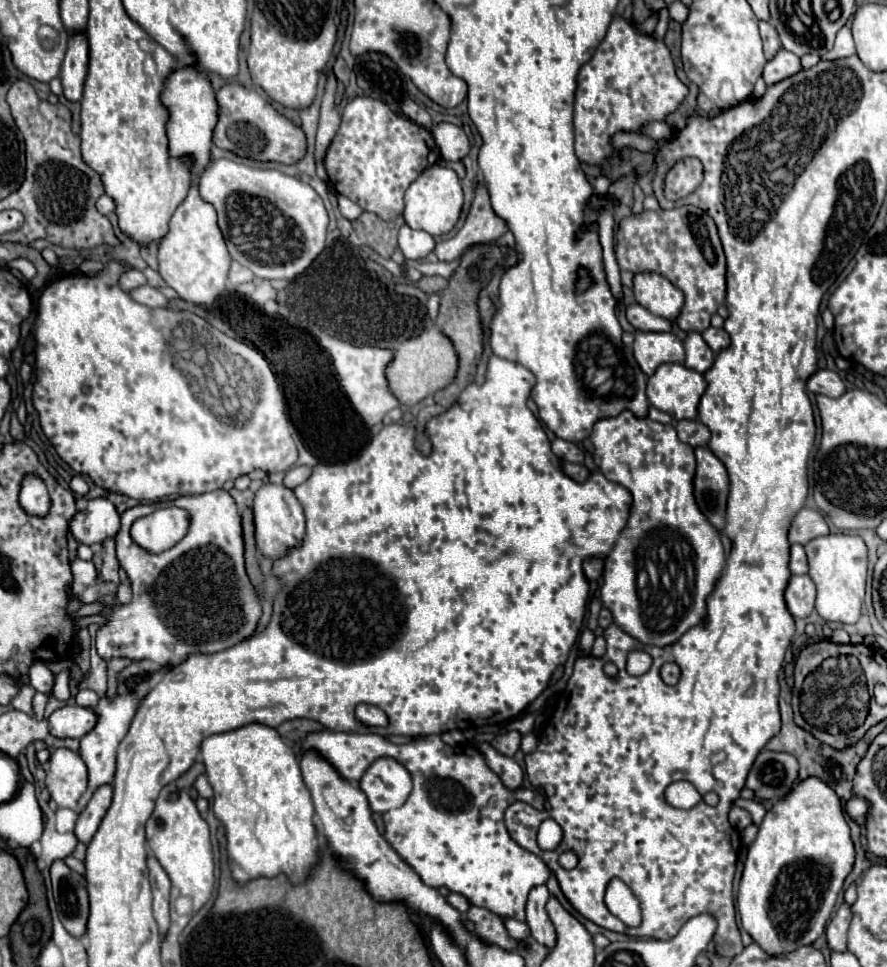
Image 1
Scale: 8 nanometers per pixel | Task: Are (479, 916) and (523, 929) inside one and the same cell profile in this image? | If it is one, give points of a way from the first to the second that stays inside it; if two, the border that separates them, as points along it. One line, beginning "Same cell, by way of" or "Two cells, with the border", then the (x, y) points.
Two cells, with the border (504, 920), (504, 925), (506, 926), (508, 935), (512, 939), (521, 942)

